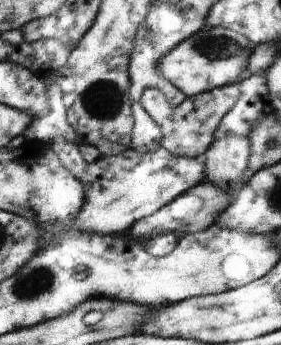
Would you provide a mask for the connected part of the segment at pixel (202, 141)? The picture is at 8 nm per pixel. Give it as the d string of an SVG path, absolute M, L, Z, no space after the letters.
M238 83L228 86L222 86L198 94L193 97L186 97L181 104L170 104L166 100L166 96L156 88L146 89L144 96L141 97L141 105L148 111L150 118L158 123L161 127L162 134L166 136L161 141L161 146L174 156L186 158L202 158L202 155L208 150L208 146L212 145L215 139L215 132L221 124L222 118L232 110L232 106L240 96Z

